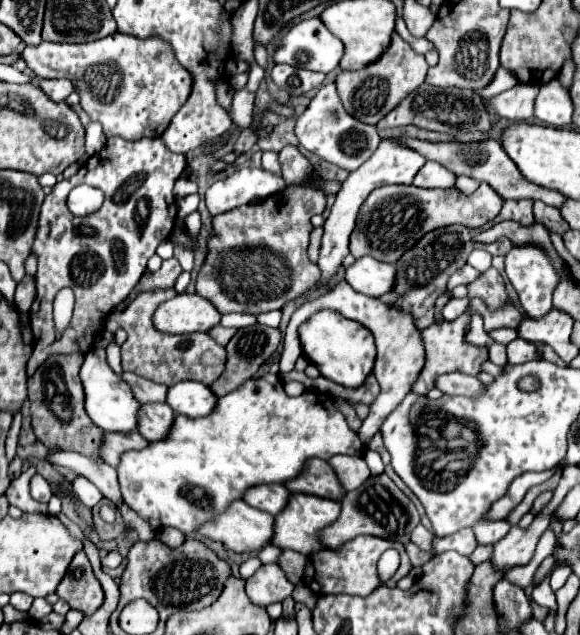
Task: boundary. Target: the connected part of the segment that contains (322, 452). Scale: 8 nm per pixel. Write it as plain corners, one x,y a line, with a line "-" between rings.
271,374
269,376
261,376
261,378
249,378
247,382
243,382
239,388
235,388
231,394
219,398
219,402
215,404
213,412
207,414
207,416
201,416
201,418
187,418
187,416
175,416
173,420
173,426
167,434
167,438
163,440
157,440
157,442
151,442
147,448
143,450
129,450
129,452
123,452
121,458
119,458
119,466
117,466
117,478
119,478
119,486
121,486
121,494
123,494
123,502
135,510
143,520
147,520
151,524
153,530
161,530
165,526
173,526
177,530
181,530
183,534
195,534
195,530
203,524
203,522
209,522
215,514
221,514
225,510
225,506
229,506
233,500
239,500
243,498
243,492
249,490
251,486
257,486
257,484
271,484
271,482
285,482
285,480
291,480
295,478
301,470
303,470
303,464
307,458
323,458
323,460
329,460
331,456
335,454
347,454
347,456
361,456
365,452
365,446
363,442
359,440
359,436
347,426
347,420
343,418
343,414
335,408
335,402
331,396
327,394
321,394
321,392
315,392
315,390
305,390
301,396
287,396
285,390
283,390
283,384
281,380
273,382
271,380

